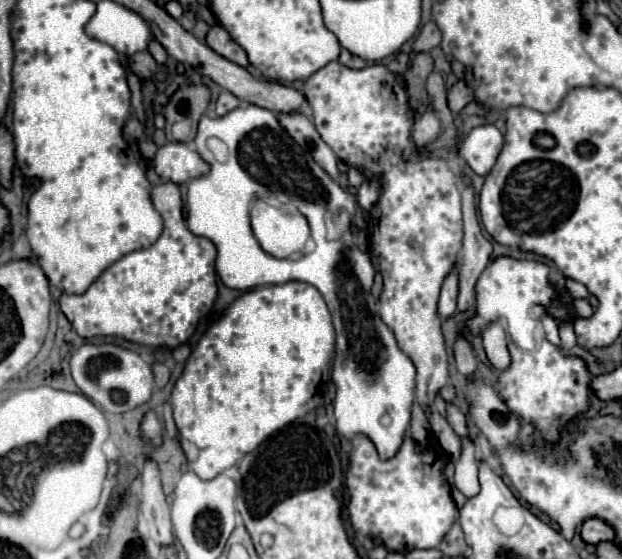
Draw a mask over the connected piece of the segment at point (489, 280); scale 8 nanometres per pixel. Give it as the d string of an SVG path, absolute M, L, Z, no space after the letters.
M495 258L481 274L475 290L477 290L475 316L467 322L467 328L473 334L479 334L489 322L505 320L511 340L523 350L535 348L535 330L539 328L539 320L531 316L531 308L535 304L545 304L549 308L551 316L555 316L561 322L569 320L573 316L573 310L559 300L559 292L549 284L549 266L545 266L541 262Z

